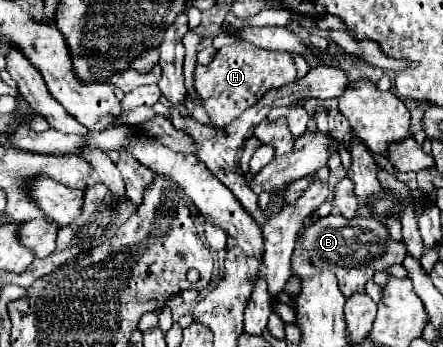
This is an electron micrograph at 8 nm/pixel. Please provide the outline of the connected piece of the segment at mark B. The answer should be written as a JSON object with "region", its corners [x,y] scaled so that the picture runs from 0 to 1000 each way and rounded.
{"region":[[[743,617],[720,628],[711,646],[698,646],[688,663],[670,674],[670,709],[657,749],[661,795],[702,801],[725,778],[747,778],[765,801],[765,830],[774,853],[788,859],[797,847],[819,847],[824,818],[842,801],[851,778],[874,778],[887,761],[905,761],[919,738],[910,697],[883,692],[869,646],[837,622],[801,622],[774,628],[770,617]]]}

